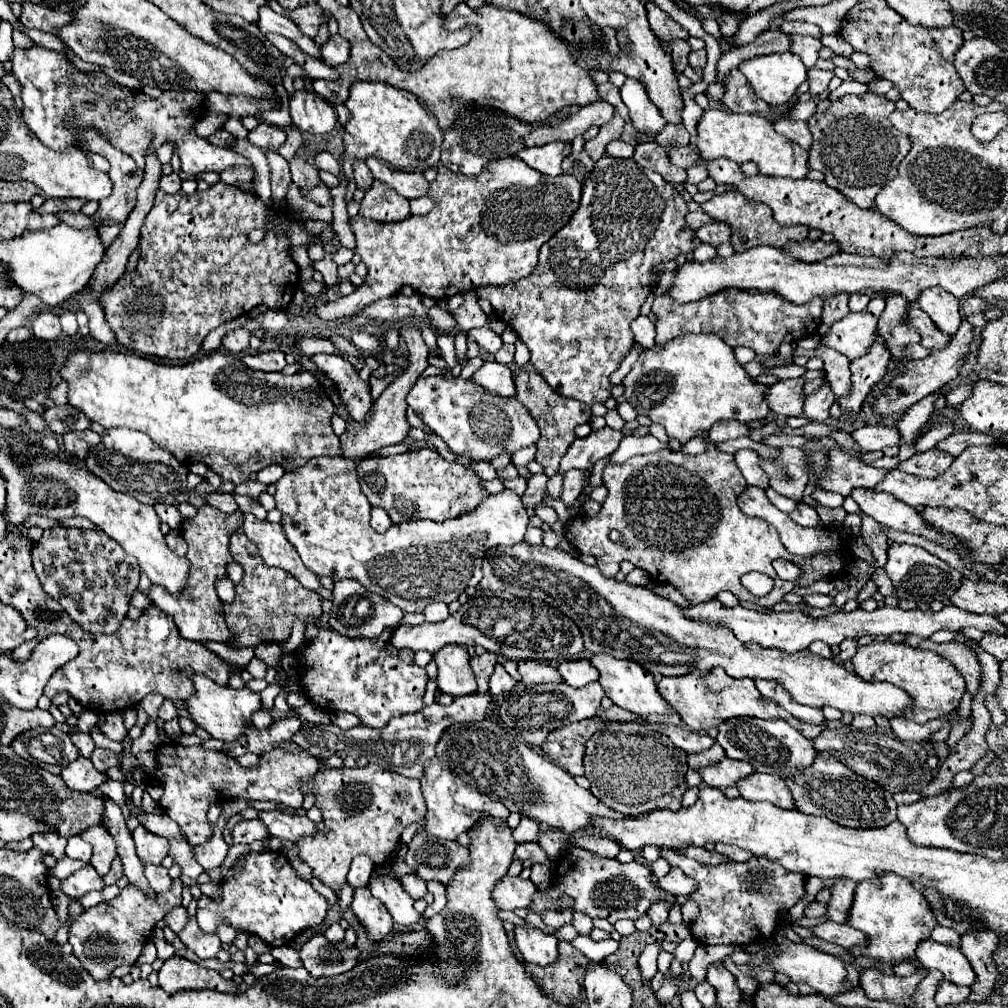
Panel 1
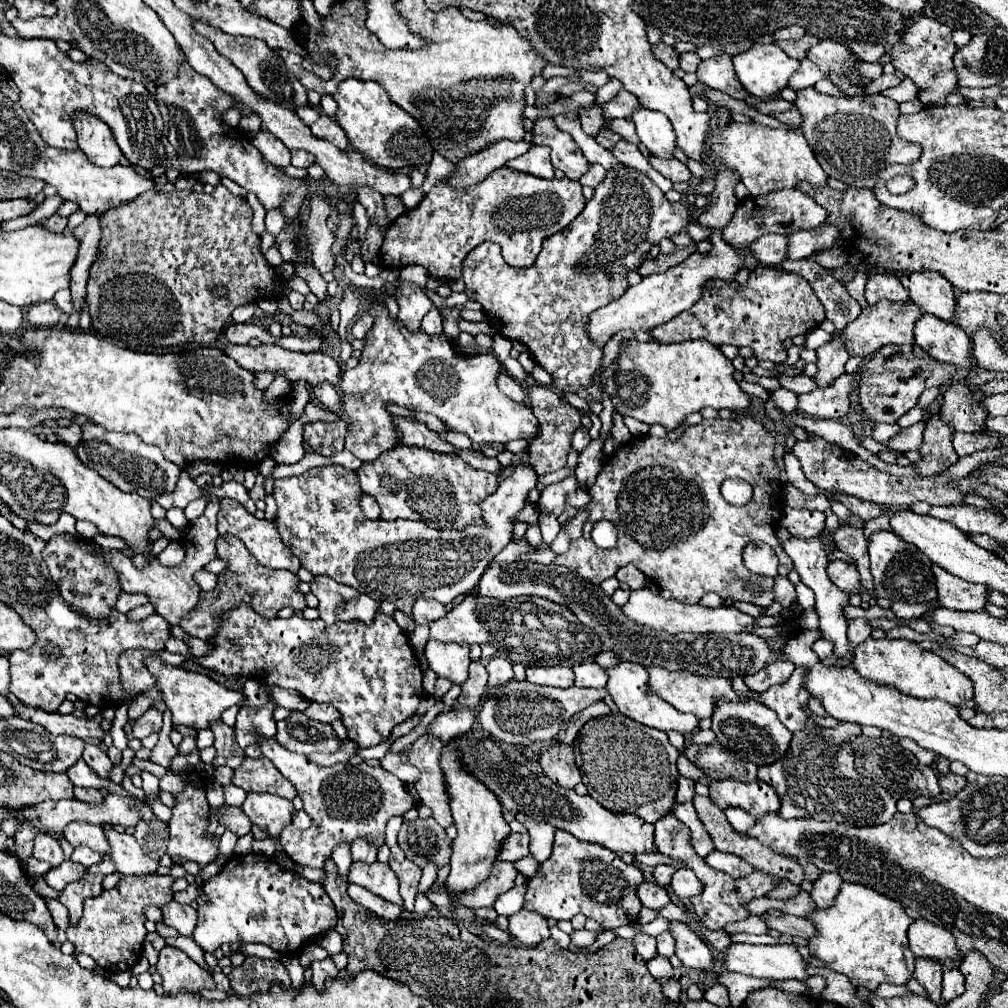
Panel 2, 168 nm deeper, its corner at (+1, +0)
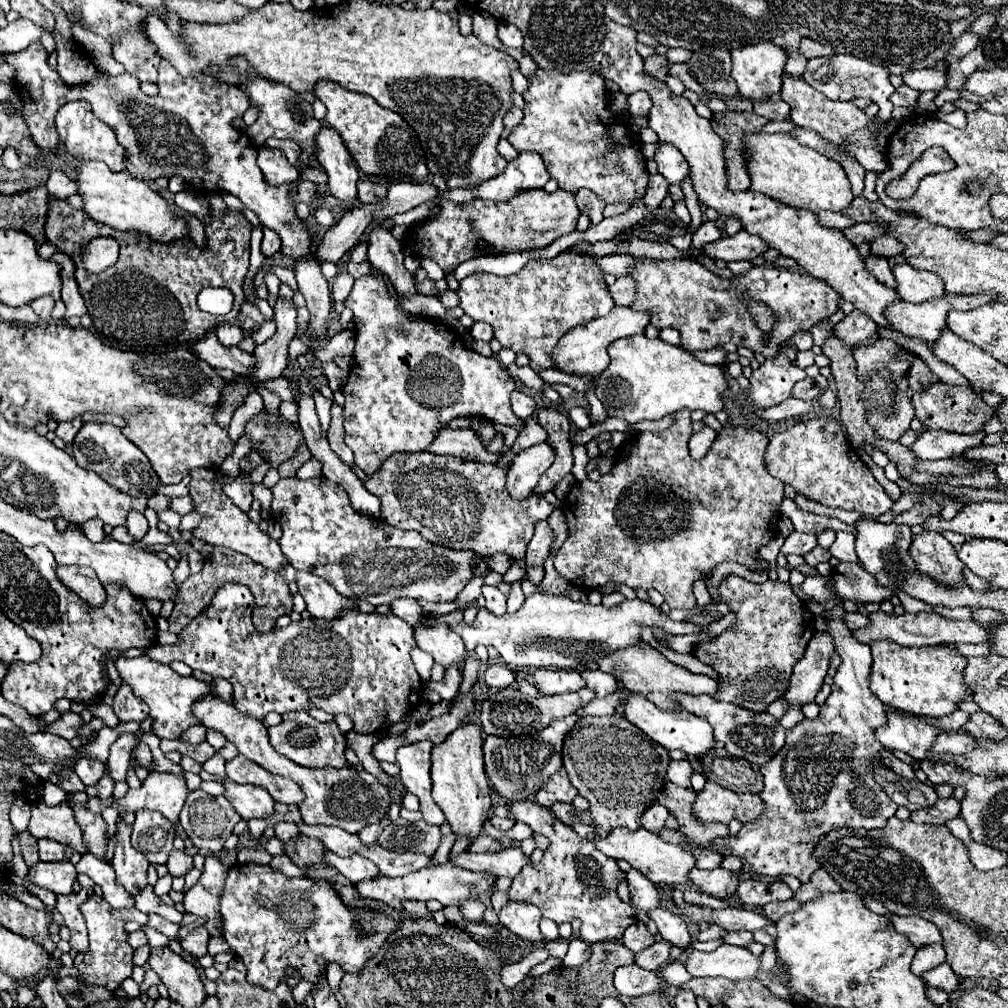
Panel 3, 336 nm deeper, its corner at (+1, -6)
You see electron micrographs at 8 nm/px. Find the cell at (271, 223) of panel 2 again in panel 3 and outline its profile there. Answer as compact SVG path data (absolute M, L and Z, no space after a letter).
M263 228L263 244L261 244L263 254L267 258L271 258L271 256L275 256L279 252L279 248L281 248L281 240L279 240L277 232L269 230L269 228Z

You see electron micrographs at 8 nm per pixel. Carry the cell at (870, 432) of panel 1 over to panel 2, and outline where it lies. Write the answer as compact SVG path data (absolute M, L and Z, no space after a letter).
M913 424L907 430L901 430L887 446L891 446L893 450L901 450L901 452L909 452L909 450L919 450L923 444L923 430L925 424Z

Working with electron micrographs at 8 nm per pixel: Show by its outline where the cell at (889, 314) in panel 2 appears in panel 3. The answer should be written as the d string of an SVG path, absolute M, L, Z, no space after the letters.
M947 294L943 298L933 298L933 300L927 300L927 302L921 302L921 304L909 304L909 302L903 302L903 300L897 300L893 304L889 304L883 312L883 316L887 318L887 328L897 332L897 334L903 334L907 338L917 338L925 344L933 344L937 338L939 338L939 332L945 328L945 318L947 318L947 312L951 308L955 310L971 310L971 308L977 308L977 306L983 306L987 302L991 302L993 296L991 294L983 294L983 296L955 296L955 294Z

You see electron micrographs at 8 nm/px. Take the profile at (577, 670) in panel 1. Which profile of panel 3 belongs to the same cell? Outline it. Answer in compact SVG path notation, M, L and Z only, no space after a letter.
M585 670L585 672L581 672L581 678L585 680L585 686L589 690L593 690L599 698L609 696L617 688L615 676L607 674L607 672L601 672L601 670Z

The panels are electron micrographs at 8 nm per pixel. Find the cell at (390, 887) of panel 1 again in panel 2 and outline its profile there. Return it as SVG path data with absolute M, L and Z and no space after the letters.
M353 862L349 866L349 882L365 886L373 894L379 894L381 898L403 906L403 900L399 896L399 880L393 874L393 870L389 868L389 864L383 864L383 862L373 862L373 864Z

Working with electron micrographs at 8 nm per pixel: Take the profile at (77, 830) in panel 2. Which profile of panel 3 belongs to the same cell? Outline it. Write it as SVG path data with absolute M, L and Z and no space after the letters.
M41 800L31 806L31 822L27 830L35 838L49 838L59 844L73 848L79 854L87 854L87 846L83 842L83 830L79 828L73 810L67 804L45 806Z

